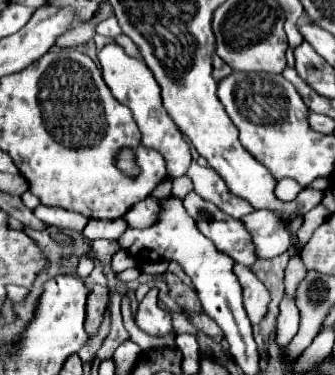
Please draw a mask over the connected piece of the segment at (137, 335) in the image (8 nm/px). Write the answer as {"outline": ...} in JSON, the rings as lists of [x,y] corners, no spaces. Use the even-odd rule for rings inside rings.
{"outline":[[[123,295],[121,309],[123,309],[125,327],[127,327],[129,335],[131,335],[131,341],[135,341],[141,347],[141,351],[147,351],[147,349],[153,349],[153,347],[171,347],[171,345],[175,345],[175,341],[173,341],[175,339],[175,331],[171,335],[167,335],[167,337],[153,337],[149,333],[141,331],[133,321],[133,315],[131,315],[131,309],[129,309],[129,297],[125,297],[125,295]]]}

